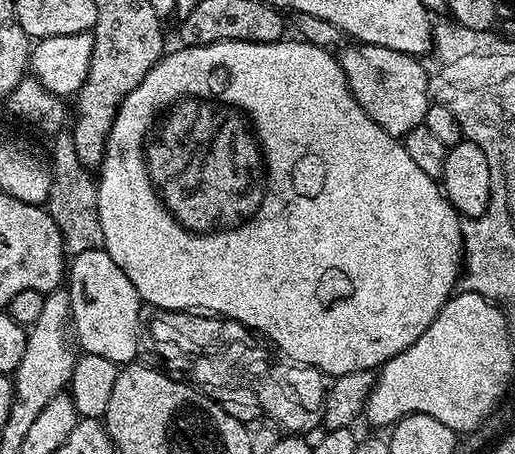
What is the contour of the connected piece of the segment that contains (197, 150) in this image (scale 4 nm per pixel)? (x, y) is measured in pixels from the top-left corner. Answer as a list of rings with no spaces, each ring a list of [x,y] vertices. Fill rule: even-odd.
[[[222,41],[214,45],[202,45],[201,47],[181,46],[180,51],[165,54],[160,58],[153,68],[146,73],[145,79],[133,92],[120,103],[116,109],[116,116],[113,119],[112,128],[105,141],[104,159],[98,166],[97,189],[97,213],[101,219],[102,237],[104,238],[103,250],[107,251],[108,256],[130,277],[130,285],[140,295],[145,304],[153,303],[154,308],[160,311],[183,311],[193,313],[211,313],[213,316],[223,317],[226,320],[232,320],[241,323],[244,327],[258,333],[261,331],[270,342],[276,343],[276,347],[281,351],[281,356],[287,357],[294,363],[305,363],[319,371],[325,371],[330,377],[345,375],[346,373],[358,373],[359,371],[375,372],[384,366],[398,353],[410,349],[426,329],[438,317],[438,313],[444,308],[445,303],[452,298],[458,287],[458,280],[462,275],[462,256],[464,253],[464,232],[462,230],[461,216],[456,214],[455,209],[448,204],[448,198],[437,180],[426,177],[422,169],[414,162],[410,153],[406,153],[403,142],[397,136],[386,133],[374,121],[370,121],[368,114],[358,105],[358,101],[352,96],[351,89],[348,88],[348,82],[344,76],[344,70],[340,68],[339,58],[331,50],[323,47],[316,47],[314,44],[303,41],[288,43],[281,41],[279,43],[251,43],[250,41]]]

